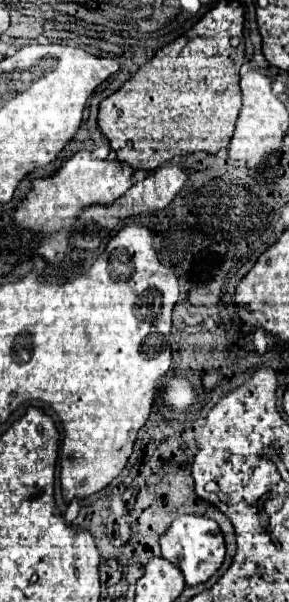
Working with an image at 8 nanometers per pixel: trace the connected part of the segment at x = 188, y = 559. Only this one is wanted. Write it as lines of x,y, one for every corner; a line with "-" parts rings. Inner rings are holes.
186,514
176,516
168,532
162,534
160,546
162,546
162,558
166,558
168,562
176,564
182,570
188,586
198,586
206,582
208,578
212,578
222,566
224,556
226,556
224,536
218,524
206,516
186,516

